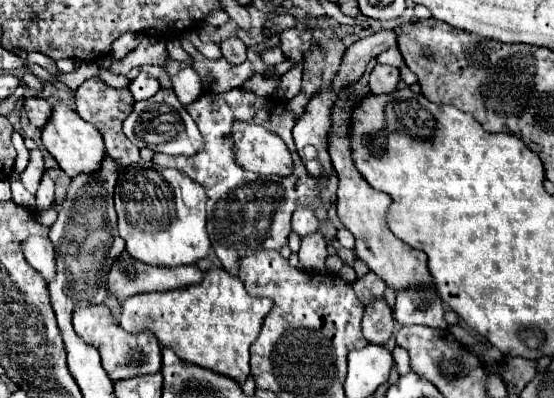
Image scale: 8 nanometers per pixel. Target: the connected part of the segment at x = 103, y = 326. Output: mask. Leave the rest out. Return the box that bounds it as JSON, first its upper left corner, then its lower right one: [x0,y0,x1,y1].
[74,305,162,381]

